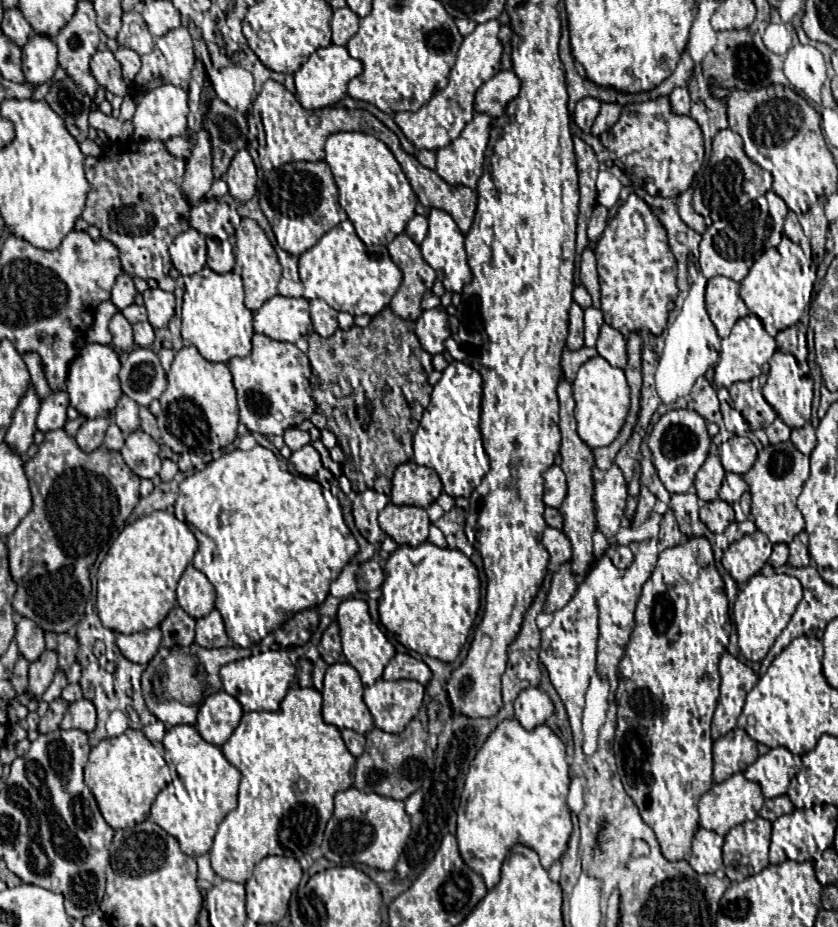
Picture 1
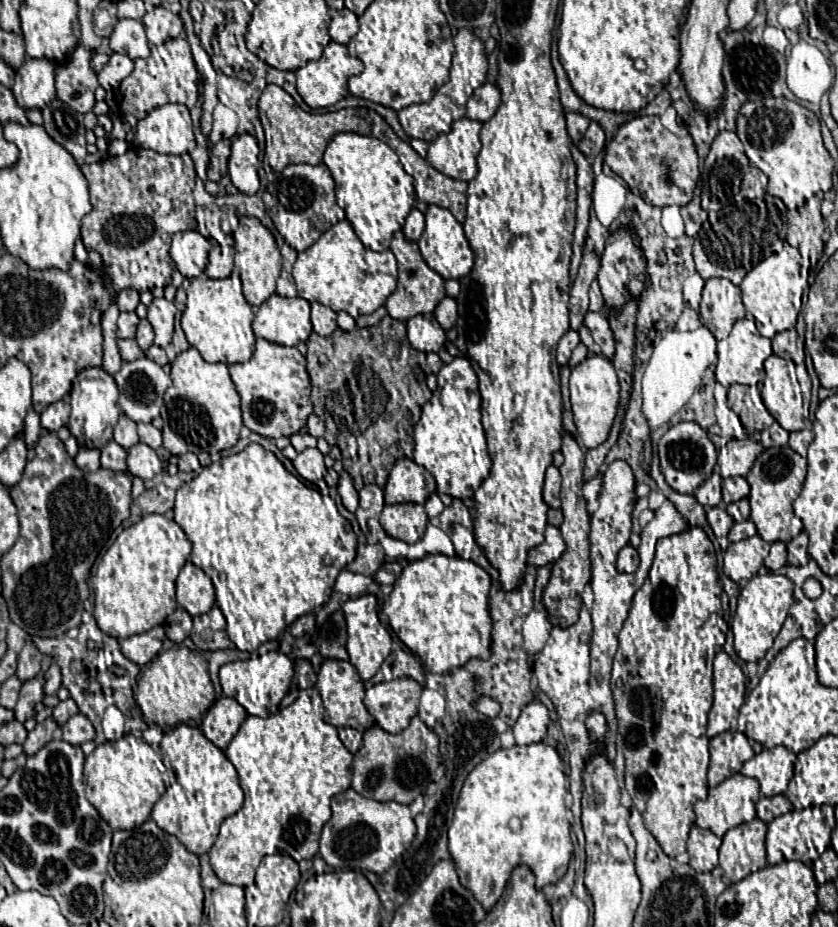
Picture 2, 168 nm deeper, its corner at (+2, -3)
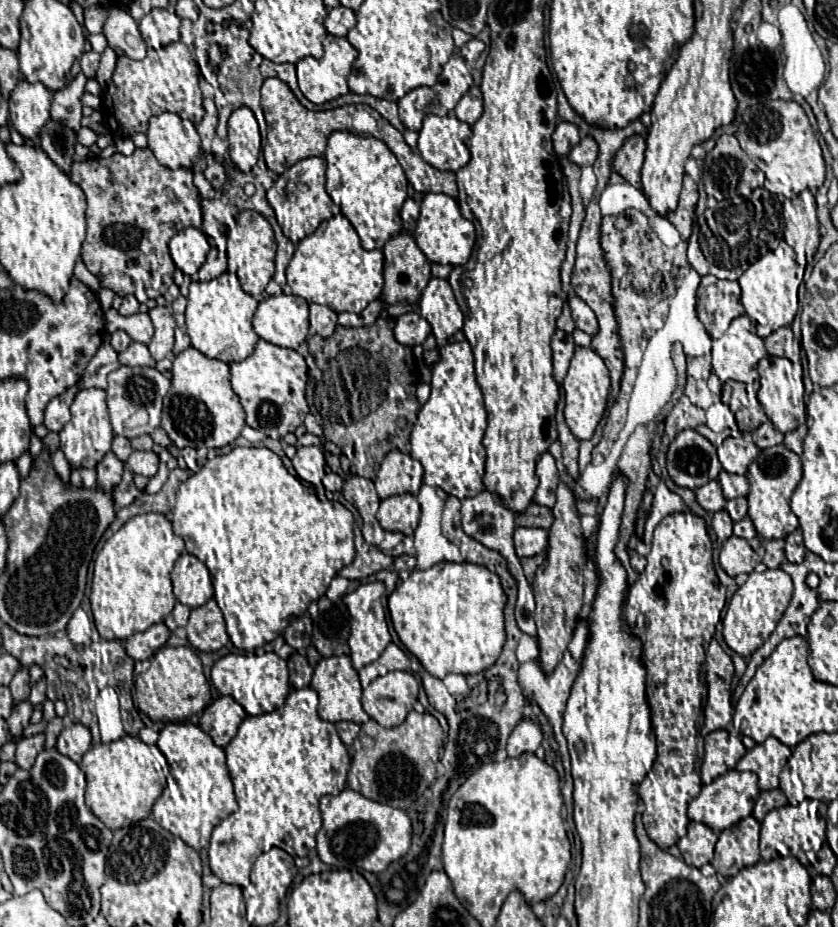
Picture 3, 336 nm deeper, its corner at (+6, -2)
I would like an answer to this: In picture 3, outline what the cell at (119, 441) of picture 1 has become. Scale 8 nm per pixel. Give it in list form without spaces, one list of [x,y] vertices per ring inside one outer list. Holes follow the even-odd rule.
[[[106,452],[102,462],[98,462],[96,470],[98,470],[98,486],[104,490],[112,490],[122,480],[124,462],[120,458],[116,458],[114,452]]]

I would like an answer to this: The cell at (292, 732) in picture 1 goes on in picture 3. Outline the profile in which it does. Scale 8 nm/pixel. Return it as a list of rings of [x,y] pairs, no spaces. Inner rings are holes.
[[[312,688],[292,690],[284,706],[270,714],[246,716],[238,734],[224,748],[224,752],[240,808],[214,828],[208,856],[212,872],[222,882],[244,888],[250,884],[250,868],[262,852],[278,847],[290,856],[308,856],[316,848],[316,832],[322,826],[318,802],[324,794],[340,794],[346,788],[350,756],[336,732],[336,726],[318,716],[318,694]]]

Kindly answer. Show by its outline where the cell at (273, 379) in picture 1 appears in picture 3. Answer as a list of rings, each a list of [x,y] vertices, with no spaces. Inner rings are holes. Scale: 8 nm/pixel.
[[[258,340],[252,356],[230,364],[230,374],[232,388],[240,398],[246,412],[246,424],[250,428],[262,430],[270,438],[284,438],[288,432],[294,432],[300,424],[304,424],[304,418],[310,412],[304,398],[308,366],[296,350]]]

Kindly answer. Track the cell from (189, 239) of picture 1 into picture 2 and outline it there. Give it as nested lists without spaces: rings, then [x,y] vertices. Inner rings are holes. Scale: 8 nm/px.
[[[182,231],[172,237],[170,257],[174,259],[176,269],[184,277],[192,279],[204,273],[210,249],[209,240],[202,237],[198,231]]]

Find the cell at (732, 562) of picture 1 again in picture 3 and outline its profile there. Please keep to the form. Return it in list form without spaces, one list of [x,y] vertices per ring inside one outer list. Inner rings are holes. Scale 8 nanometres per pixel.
[[[730,536],[722,550],[720,550],[720,566],[726,570],[728,576],[738,576],[738,574],[750,574],[756,566],[757,550],[752,548],[750,540]]]

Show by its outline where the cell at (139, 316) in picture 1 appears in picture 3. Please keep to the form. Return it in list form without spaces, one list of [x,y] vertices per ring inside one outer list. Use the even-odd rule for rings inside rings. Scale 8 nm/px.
[[[116,330],[114,334],[110,334],[110,344],[114,346],[114,350],[116,350],[116,352],[124,350],[130,342],[132,342],[132,338],[130,338],[124,330]]]

